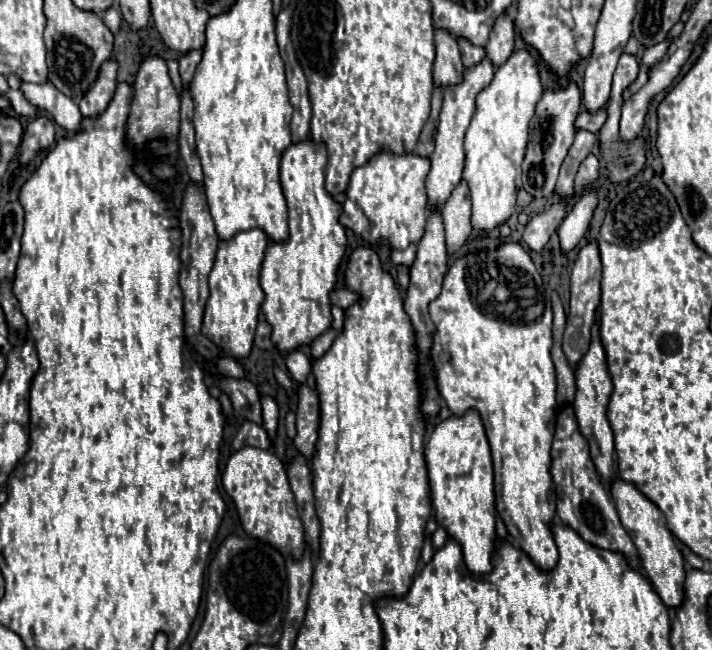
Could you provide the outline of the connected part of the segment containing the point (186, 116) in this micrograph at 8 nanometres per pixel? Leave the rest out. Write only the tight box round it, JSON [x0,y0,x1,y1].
[178,90,202,182]

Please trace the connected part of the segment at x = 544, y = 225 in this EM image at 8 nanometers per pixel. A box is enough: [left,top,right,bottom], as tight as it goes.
[522,200,566,252]

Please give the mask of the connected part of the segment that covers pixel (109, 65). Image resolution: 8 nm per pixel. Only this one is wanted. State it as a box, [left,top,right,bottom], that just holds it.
[78,60,116,118]

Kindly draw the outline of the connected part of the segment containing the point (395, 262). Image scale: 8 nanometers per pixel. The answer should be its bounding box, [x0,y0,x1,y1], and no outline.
[392,244,416,268]

